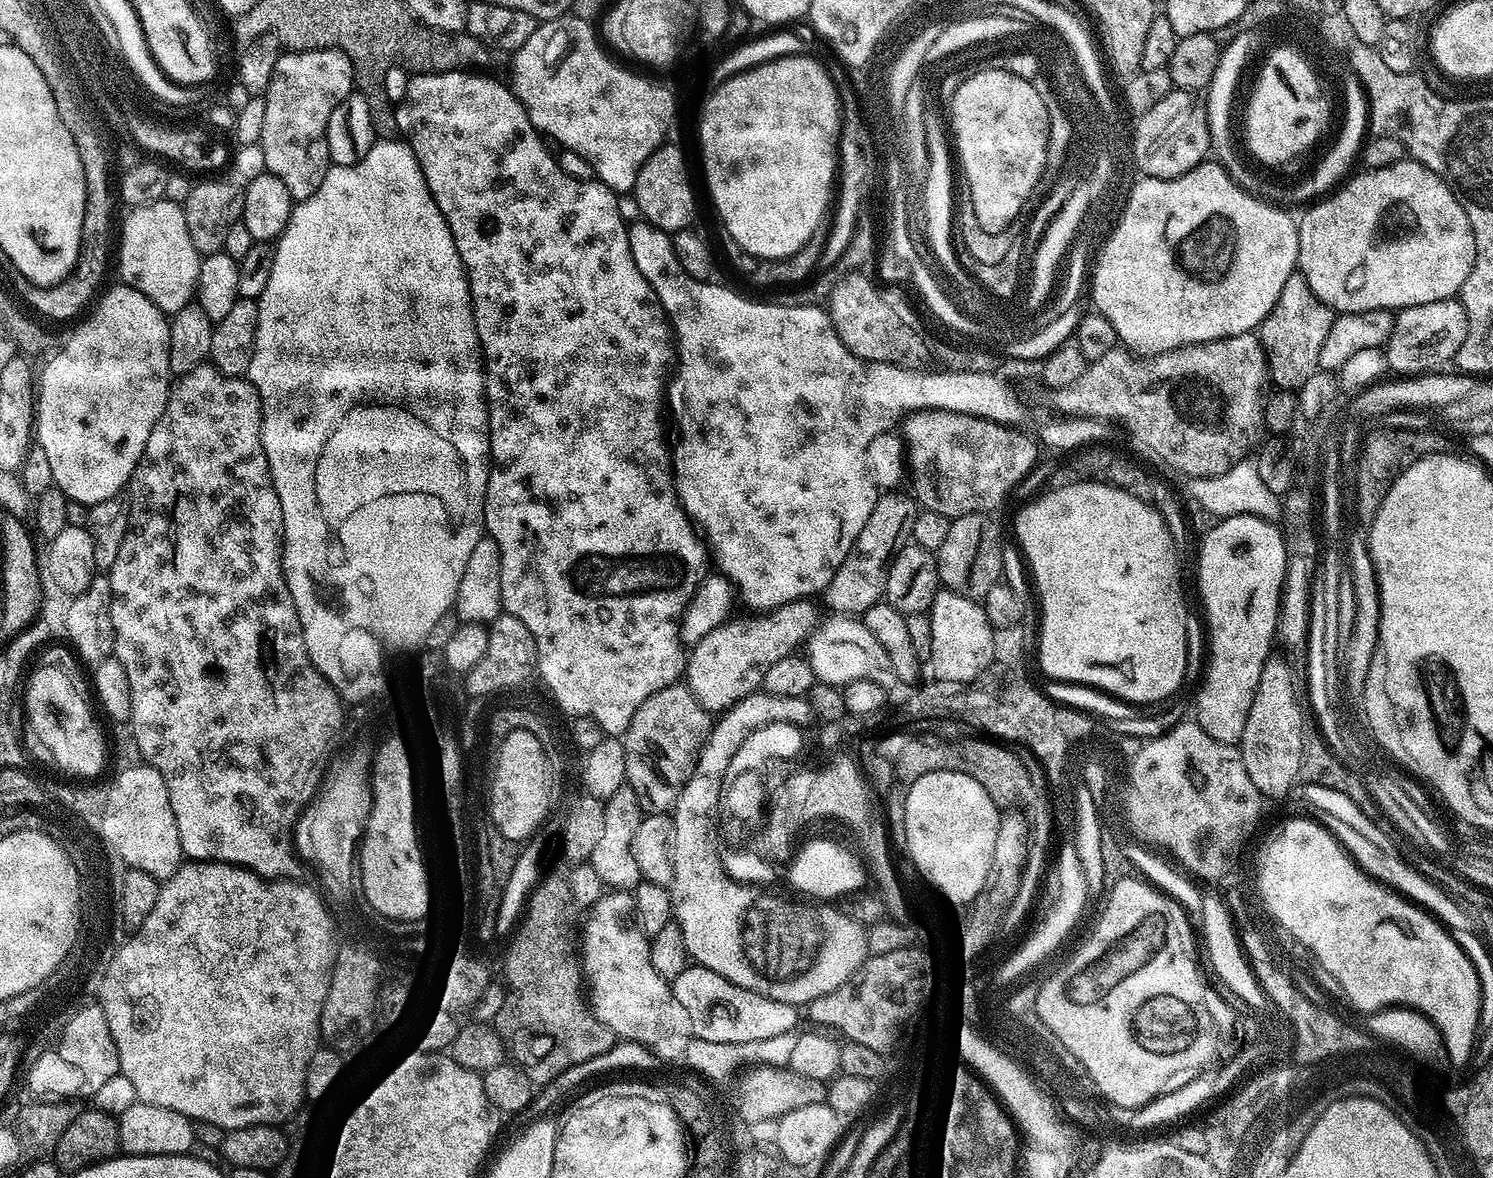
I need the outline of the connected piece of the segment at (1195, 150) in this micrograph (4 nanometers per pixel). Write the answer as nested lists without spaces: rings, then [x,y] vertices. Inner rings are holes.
[[[1171,90],[1165,94],[1160,102],[1150,106],[1150,110],[1142,115],[1138,131],[1137,155],[1144,168],[1150,173],[1156,173],[1156,176],[1176,175],[1176,172],[1184,171],[1188,165],[1196,168],[1205,163],[1210,152],[1211,134],[1205,101],[1190,92]]]

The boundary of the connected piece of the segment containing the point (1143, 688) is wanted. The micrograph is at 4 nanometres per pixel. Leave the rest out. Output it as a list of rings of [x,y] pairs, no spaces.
[[[1073,482],[1053,487],[1045,496],[1042,495],[1025,503],[1028,505],[1017,514],[1016,536],[1020,539],[1018,548],[1030,569],[1035,591],[1040,591],[1038,608],[1048,608],[1048,624],[1038,624],[1044,632],[1044,637],[1040,639],[1044,643],[1044,668],[1048,668],[1048,672],[1056,672],[1056,679],[1060,676],[1076,676],[1076,685],[1088,685],[1090,681],[1096,680],[1096,688],[1112,688],[1112,692],[1118,693],[1120,701],[1127,701],[1133,706],[1156,704],[1174,695],[1188,672],[1188,616],[1184,613],[1184,600],[1180,597],[1180,576],[1174,562],[1175,541],[1163,515],[1149,501],[1140,500],[1113,484]]]

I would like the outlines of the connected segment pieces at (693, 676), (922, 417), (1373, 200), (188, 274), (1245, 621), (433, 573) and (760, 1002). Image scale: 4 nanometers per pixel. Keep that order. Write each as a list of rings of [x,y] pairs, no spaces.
[[[811,599],[791,600],[778,609],[765,611],[763,614],[752,614],[749,620],[729,619],[720,624],[710,634],[706,634],[697,644],[691,645],[686,656],[686,685],[697,703],[709,714],[723,714],[734,707],[742,698],[746,698],[764,682],[766,670],[778,662],[778,658],[786,658],[797,651],[796,648],[811,635],[818,623],[816,608]]]
[[[923,408],[909,412],[903,417],[904,434],[902,444],[906,449],[906,468],[912,471],[914,499],[921,509],[929,508],[938,514],[955,518],[966,514],[995,513],[995,508],[1017,491],[1017,484],[1023,480],[1038,461],[1038,444],[1020,428],[1006,424],[996,424],[961,412],[951,412],[941,408]]]
[[[1411,158],[1399,160],[1394,166],[1360,170],[1350,179],[1345,179],[1335,191],[1313,203],[1304,217],[1299,217],[1298,270],[1310,282],[1310,290],[1336,314],[1375,308],[1399,310],[1453,299],[1474,266],[1476,247],[1470,218],[1466,218],[1466,210],[1462,210],[1447,182]]]
[[[171,198],[133,207],[120,232],[120,277],[129,288],[138,290],[161,313],[171,314],[193,303],[202,253],[186,230],[186,214]]]
[[[1225,516],[1204,536],[1200,544],[1200,596],[1208,615],[1208,636],[1212,639],[1212,653],[1208,656],[1208,673],[1196,696],[1195,723],[1210,738],[1223,744],[1236,744],[1246,730],[1246,718],[1258,690],[1262,666],[1269,660],[1280,618],[1280,594],[1284,590],[1286,574],[1286,546],[1284,533],[1275,523],[1260,516]]]
[[[377,138],[373,140],[370,150],[358,161],[357,164],[342,166],[337,164],[329,167],[326,178],[322,178],[322,186],[310,198],[299,201],[293,207],[288,225],[284,227],[284,232],[275,241],[274,247],[274,270],[270,270],[270,279],[266,282],[266,290],[256,300],[256,313],[258,314],[258,326],[256,327],[256,337],[252,343],[252,357],[250,366],[246,373],[247,379],[252,381],[253,386],[260,395],[260,441],[264,447],[264,453],[268,459],[268,469],[274,482],[274,490],[278,494],[278,502],[282,506],[282,518],[284,519],[284,530],[282,533],[282,563],[284,566],[284,577],[290,590],[290,598],[294,598],[296,607],[296,623],[298,634],[304,639],[304,650],[311,660],[313,668],[328,681],[332,687],[351,685],[351,680],[356,680],[360,675],[371,674],[382,662],[384,654],[398,652],[407,654],[408,651],[419,649],[429,638],[428,635],[440,624],[440,619],[444,615],[449,615],[450,609],[455,605],[456,595],[458,594],[458,582],[462,582],[462,574],[466,570],[466,561],[470,558],[470,553],[474,551],[474,546],[486,535],[484,530],[484,499],[486,498],[486,486],[488,485],[488,474],[490,471],[489,454],[480,454],[479,462],[470,462],[470,453],[464,448],[457,448],[452,445],[452,440],[447,440],[441,432],[436,432],[424,417],[417,416],[416,412],[411,412],[408,406],[403,406],[404,402],[412,402],[412,394],[416,390],[428,392],[432,388],[442,388],[444,398],[452,400],[456,396],[478,398],[478,394],[484,394],[484,370],[482,367],[482,353],[480,350],[480,339],[474,326],[474,314],[472,313],[472,295],[468,289],[468,276],[464,273],[464,263],[454,246],[454,238],[450,234],[450,226],[446,218],[438,210],[430,190],[426,186],[426,178],[416,161],[414,150],[403,139],[384,140],[388,138]]]
[[[693,963],[670,980],[674,998],[682,1002],[682,1010],[692,1023],[693,1037],[708,1042],[752,1045],[778,1035],[791,1033],[796,1027],[797,1005],[778,1002],[746,990],[709,968]]]

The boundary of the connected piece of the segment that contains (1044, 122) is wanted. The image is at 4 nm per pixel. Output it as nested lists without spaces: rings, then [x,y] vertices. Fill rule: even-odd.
[[[984,66],[981,72],[973,71],[971,75],[966,78],[957,92],[953,95],[950,101],[952,107],[952,120],[950,116],[950,132],[954,137],[954,152],[958,157],[958,164],[964,167],[962,178],[970,184],[970,195],[974,202],[974,213],[977,214],[977,222],[984,234],[991,234],[994,232],[1003,232],[1010,226],[1010,218],[1013,213],[1017,213],[1026,208],[1028,199],[1030,198],[1030,189],[1034,183],[1041,181],[1041,176],[1044,170],[1044,163],[1047,160],[1047,130],[1048,130],[1048,114],[1047,108],[1050,105],[1049,101],[1044,100],[1042,93],[1036,89],[1037,85],[1033,81],[1026,78],[1018,78],[1018,74],[1010,74],[1006,70],[994,70],[989,66]]]

